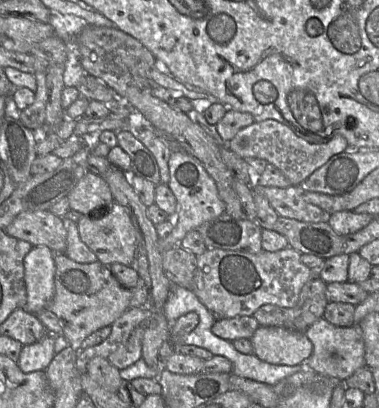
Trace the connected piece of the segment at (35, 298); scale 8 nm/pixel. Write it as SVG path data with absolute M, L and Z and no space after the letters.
M33 246L24 258L27 291L25 310L36 314L47 309L55 294L55 253L47 246Z

